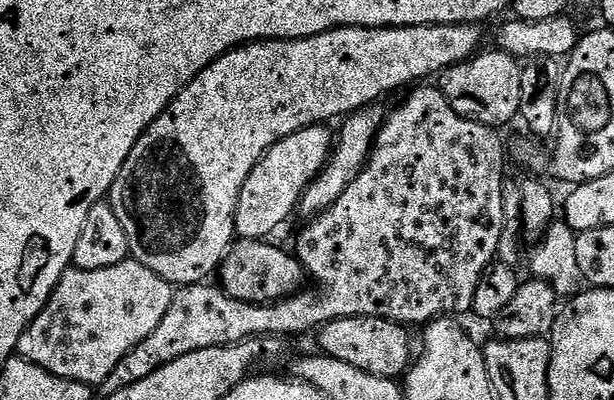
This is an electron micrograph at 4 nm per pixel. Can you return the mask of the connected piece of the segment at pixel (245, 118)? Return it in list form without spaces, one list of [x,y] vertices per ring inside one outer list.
[[[422,24],[421,26],[401,26],[400,28],[334,28],[328,32],[322,32],[309,38],[300,40],[256,40],[249,44],[240,44],[238,48],[231,49],[221,58],[217,58],[189,86],[185,86],[177,94],[177,98],[159,115],[158,118],[141,134],[137,146],[133,146],[133,154],[125,158],[121,166],[121,174],[113,182],[109,193],[109,203],[117,218],[121,222],[125,235],[129,237],[131,256],[137,263],[143,264],[153,274],[157,274],[162,280],[166,280],[172,286],[185,284],[201,284],[208,278],[218,273],[219,265],[227,256],[236,239],[235,234],[235,211],[241,194],[241,186],[245,186],[245,178],[257,166],[257,162],[270,148],[281,138],[289,138],[289,134],[297,134],[297,130],[308,128],[314,124],[327,124],[334,116],[346,118],[358,108],[366,108],[379,102],[382,96],[395,92],[398,88],[406,89],[408,86],[418,85],[426,76],[438,77],[449,66],[460,64],[463,60],[470,60],[480,51],[479,43],[483,40],[482,27],[479,24]]]

